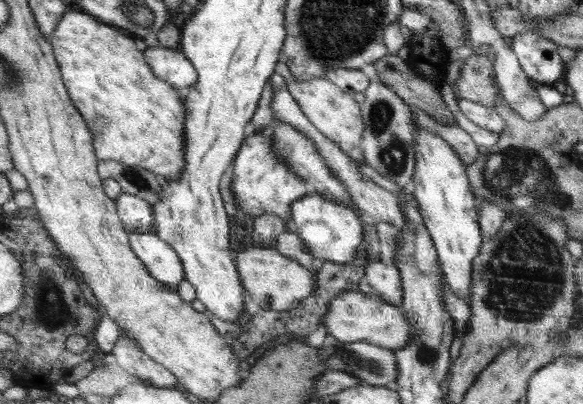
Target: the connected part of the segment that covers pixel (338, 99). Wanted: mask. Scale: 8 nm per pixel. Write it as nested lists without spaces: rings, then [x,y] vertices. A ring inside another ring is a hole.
[[[280,59],[274,66],[274,73],[287,79],[285,86],[291,97],[298,103],[302,112],[308,117],[308,121],[331,142],[339,148],[354,162],[366,164],[364,153],[362,153],[361,142],[364,134],[364,124],[361,119],[361,103],[357,101],[349,91],[344,91],[333,82],[325,78],[312,81],[297,81],[288,65]]]

